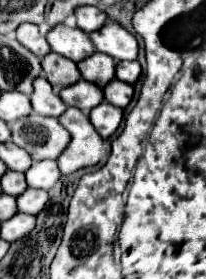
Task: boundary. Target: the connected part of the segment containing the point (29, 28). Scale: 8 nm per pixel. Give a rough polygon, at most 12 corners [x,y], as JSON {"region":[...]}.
{"region":[[33,23],[17,29],[17,41],[37,57],[51,51],[47,39]]}

